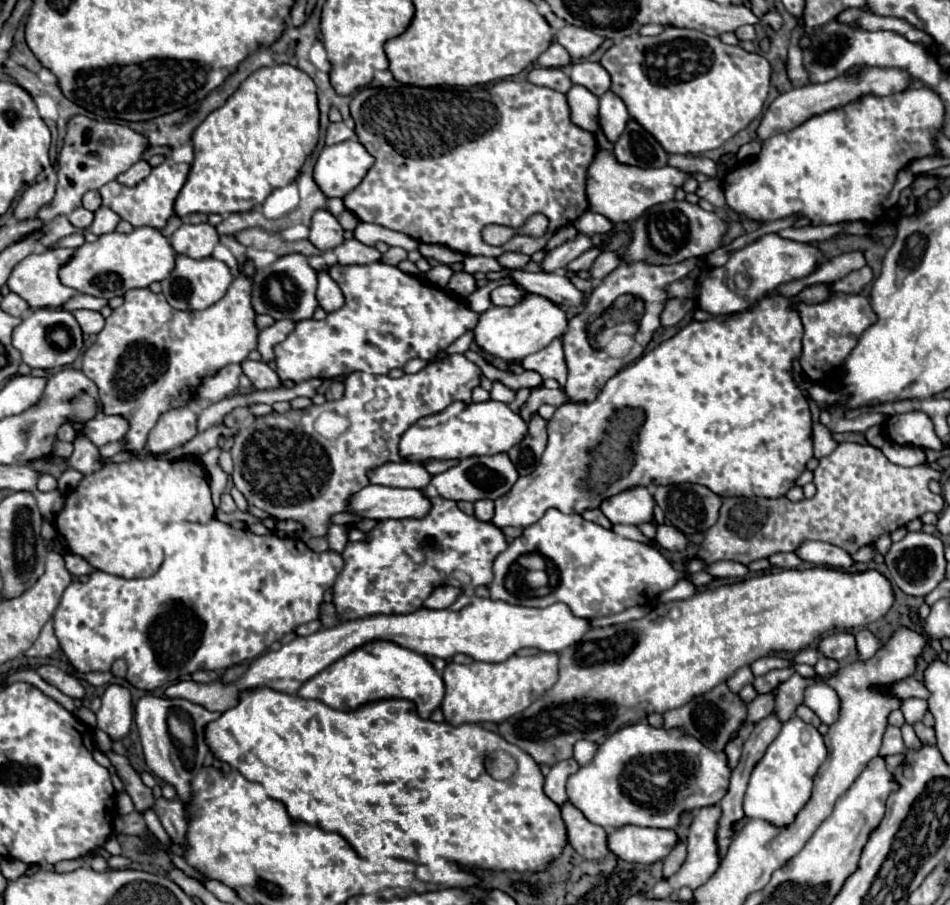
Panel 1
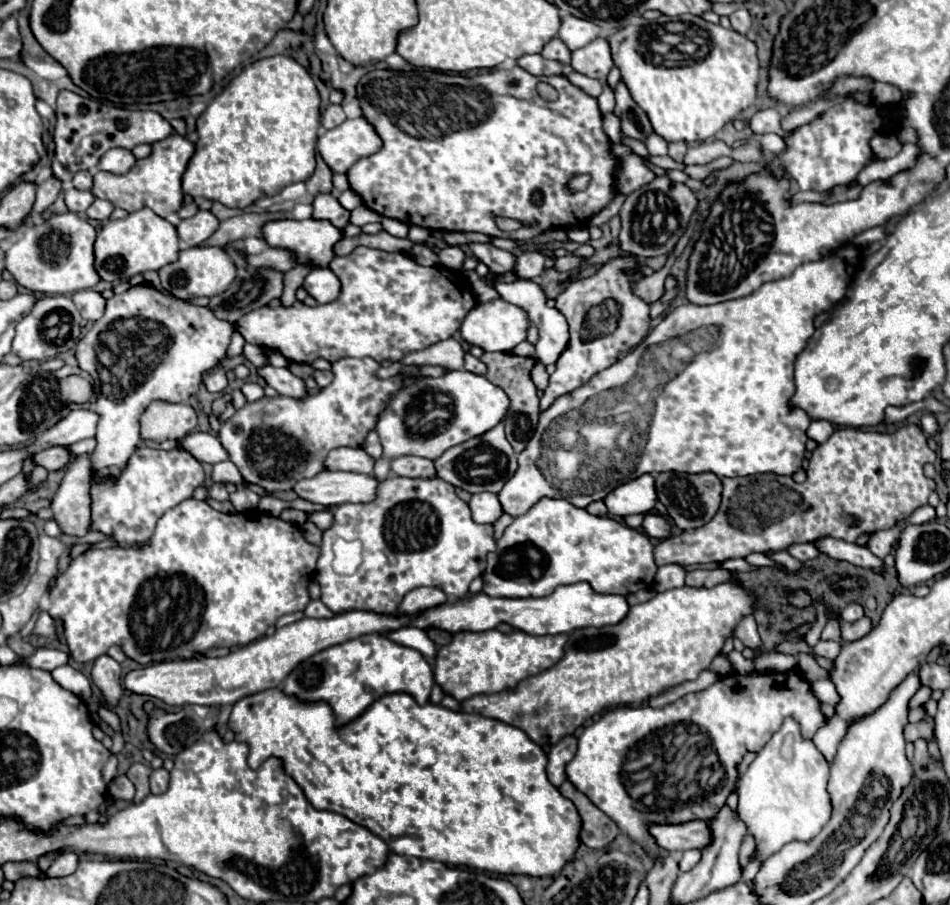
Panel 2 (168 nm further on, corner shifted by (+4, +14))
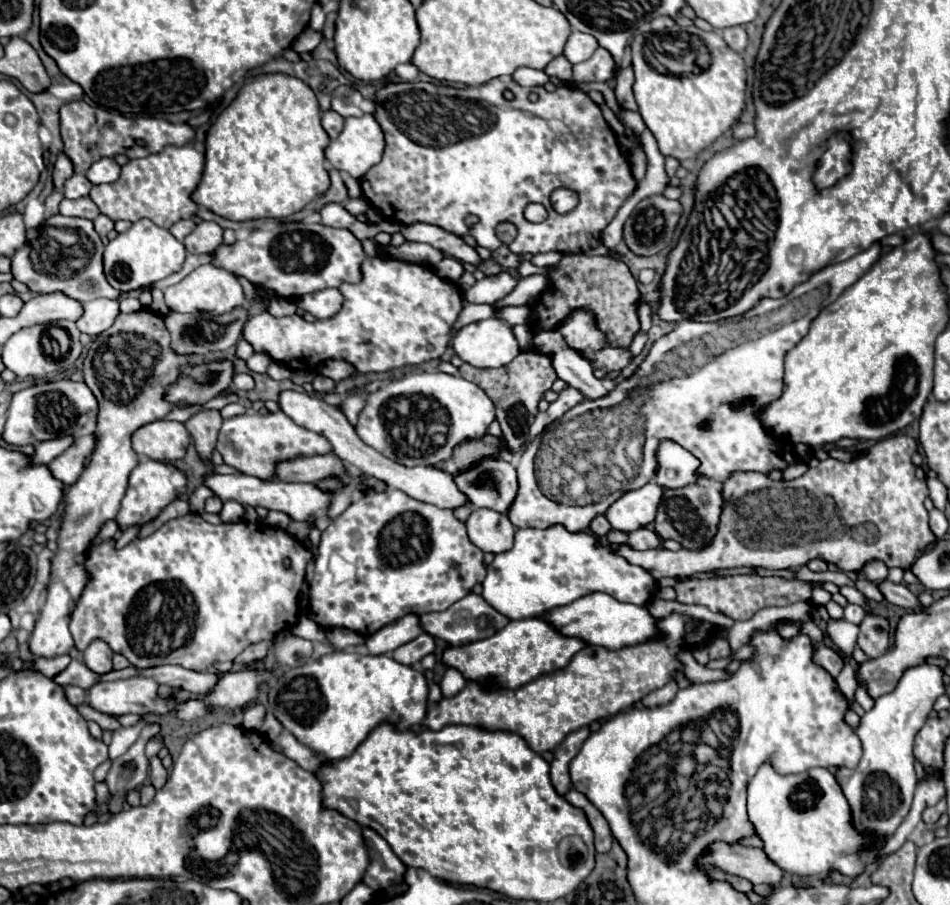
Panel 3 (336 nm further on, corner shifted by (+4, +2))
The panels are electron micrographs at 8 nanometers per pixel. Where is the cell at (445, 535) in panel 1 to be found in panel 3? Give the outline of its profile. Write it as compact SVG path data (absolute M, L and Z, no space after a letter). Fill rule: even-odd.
M398 489L364 495L354 501L340 517L336 517L322 533L314 565L316 573L310 585L310 619L320 627L346 627L364 637L370 637L406 613L446 611L486 577L484 553L468 539L466 525L458 521L450 509L438 509L436 505L416 501ZM332 553L358 557L356 581L346 581L340 585L334 583L332 571L328 569L328 557Z

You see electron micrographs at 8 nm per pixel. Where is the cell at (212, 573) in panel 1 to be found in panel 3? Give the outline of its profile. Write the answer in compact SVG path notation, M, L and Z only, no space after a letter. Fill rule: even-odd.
M188 513L178 519L166 521L156 533L152 533L146 539L134 539L124 549L114 549L110 541L96 545L90 551L90 557L86 557L86 569L90 569L90 581L86 583L86 589L82 589L82 597L78 599L78 605L74 607L74 613L70 615L70 633L74 637L74 647L82 653L90 641L100 639L110 645L114 653L124 655L134 667L138 669L150 669L158 665L180 665L192 671L206 671L212 669L218 661L232 661L238 653L242 653L248 645L260 643L260 641L272 641L276 633L290 629L296 623L298 615L298 593L304 583L304 569L312 561L312 551L308 551L300 541L296 541L290 533L282 529L268 527L264 523L220 523L212 525L204 521L198 513ZM290 557L290 567L284 565L284 561Z

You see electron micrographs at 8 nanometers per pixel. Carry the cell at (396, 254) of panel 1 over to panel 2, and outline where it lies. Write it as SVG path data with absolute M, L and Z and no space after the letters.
M382 217L380 223L382 223L384 231L388 231L394 237L406 237L408 229L410 229L410 225L406 225L406 223L398 221L398 219L390 219L390 217Z

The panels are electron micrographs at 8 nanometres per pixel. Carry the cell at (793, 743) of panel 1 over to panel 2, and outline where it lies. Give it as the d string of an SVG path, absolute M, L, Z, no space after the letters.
M788 717L782 723L780 731L774 733L774 737L764 745L764 749L750 763L746 773L738 779L738 815L746 823L748 833L752 833L752 837L756 839L756 855L754 855L754 861L750 861L748 867L744 869L742 881L752 881L762 861L768 859L778 849L782 849L786 843L790 841L806 843L822 831L822 827L832 817L832 803L826 789L828 775L830 775L830 765L824 759L824 755L814 747L812 741L802 741L798 723L792 717Z

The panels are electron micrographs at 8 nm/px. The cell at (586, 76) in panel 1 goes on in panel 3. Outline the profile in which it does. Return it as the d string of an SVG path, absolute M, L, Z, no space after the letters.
M598 47L596 53L582 61L582 63L576 63L574 65L574 81L576 83L594 83L594 81L608 81L612 77L612 71L614 71L614 59L612 55Z

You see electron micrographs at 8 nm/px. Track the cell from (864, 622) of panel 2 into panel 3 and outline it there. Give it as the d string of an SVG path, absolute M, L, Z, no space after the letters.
M866 615L864 621L860 623L860 635L856 645L870 657L880 657L882 653L888 651L890 647L890 625L884 617L876 615Z

